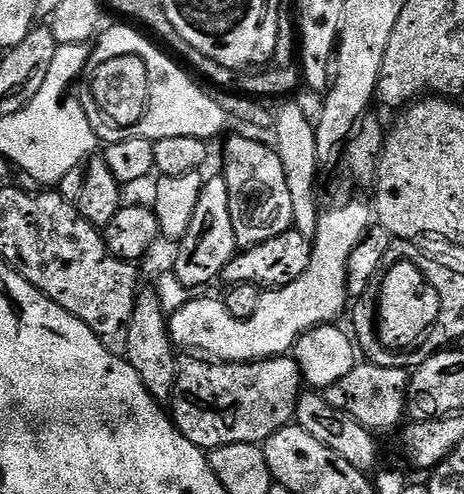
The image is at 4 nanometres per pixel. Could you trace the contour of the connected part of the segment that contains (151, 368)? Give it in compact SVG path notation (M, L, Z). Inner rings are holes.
M143 288L136 299L132 323L128 323L128 347L125 358L136 371L136 375L140 375L140 383L148 387L155 401L166 403L173 398L180 357L170 339L168 315L162 309L160 299L153 288Z

